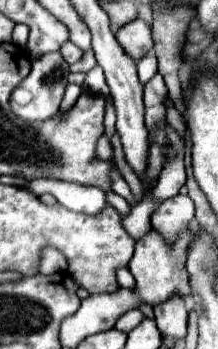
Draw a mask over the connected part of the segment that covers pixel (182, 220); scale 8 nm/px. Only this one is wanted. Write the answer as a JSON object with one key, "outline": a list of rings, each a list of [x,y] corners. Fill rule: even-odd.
{"outline":[[[176,195],[160,203],[152,215],[152,227],[166,239],[174,239],[178,231],[186,229],[186,223],[194,217],[194,203],[190,197]]]}

